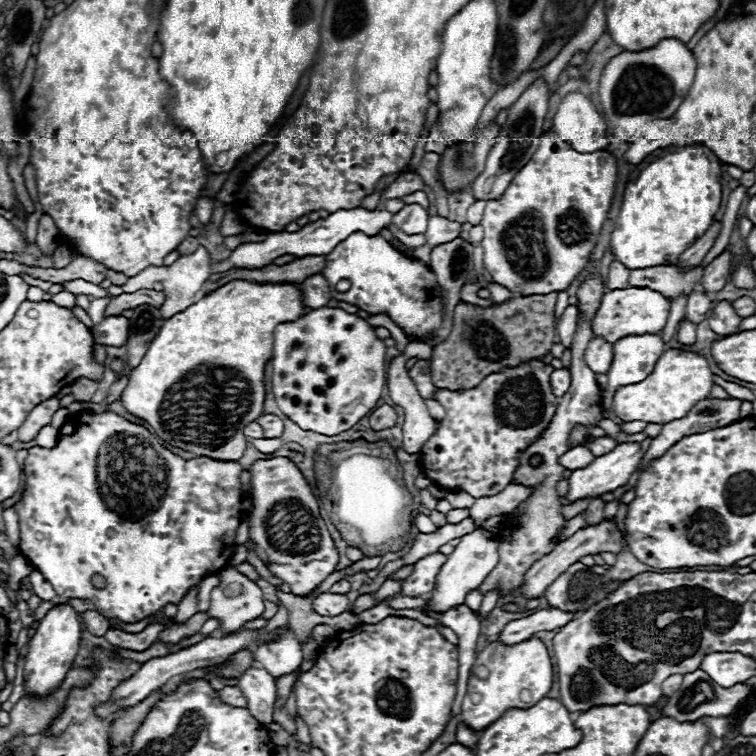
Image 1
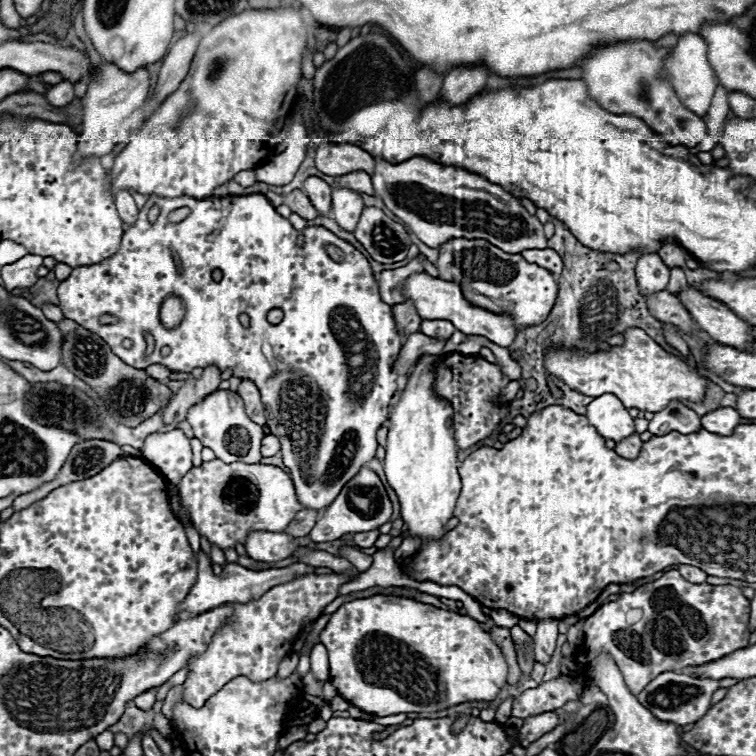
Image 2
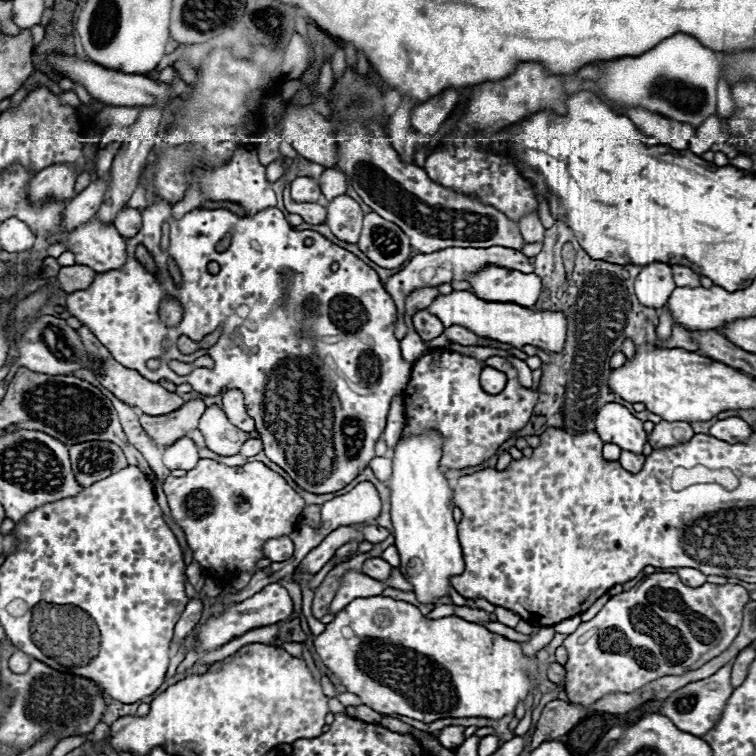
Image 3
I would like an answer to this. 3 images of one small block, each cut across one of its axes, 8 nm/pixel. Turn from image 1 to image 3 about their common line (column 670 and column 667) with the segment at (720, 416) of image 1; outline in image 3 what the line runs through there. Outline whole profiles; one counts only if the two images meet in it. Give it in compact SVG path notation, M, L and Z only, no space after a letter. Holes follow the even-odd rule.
M658 422L654 430L648 434L648 442L652 448L666 448L684 440L690 440L694 436L694 430L688 422Z

